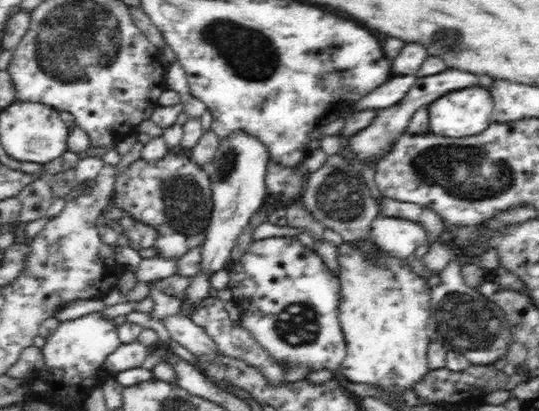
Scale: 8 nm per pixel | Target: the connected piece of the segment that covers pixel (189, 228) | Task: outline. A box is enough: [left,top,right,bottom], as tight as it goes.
[111,148,213,258]

